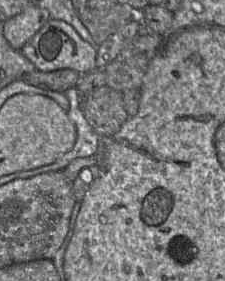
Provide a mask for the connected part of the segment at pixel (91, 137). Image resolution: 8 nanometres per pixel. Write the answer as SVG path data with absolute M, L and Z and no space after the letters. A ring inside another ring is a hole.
M71 87L63 93L70 103L67 111L68 117L74 123L77 131L73 149L57 159L51 166L19 174L19 179L27 179L47 172L63 171L74 159L96 154L100 136L94 132L79 108L79 91L76 87Z

